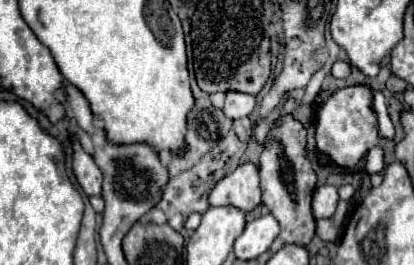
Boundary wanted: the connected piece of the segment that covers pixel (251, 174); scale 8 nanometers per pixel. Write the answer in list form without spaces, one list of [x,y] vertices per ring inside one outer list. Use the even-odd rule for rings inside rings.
[[[243,162],[231,174],[221,178],[211,194],[211,206],[237,206],[243,212],[251,212],[261,202],[259,190],[259,168],[251,162]]]

